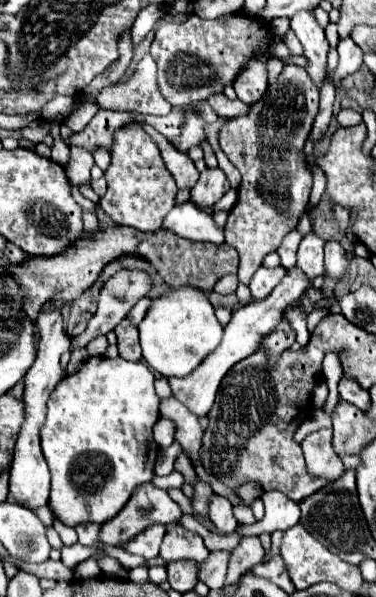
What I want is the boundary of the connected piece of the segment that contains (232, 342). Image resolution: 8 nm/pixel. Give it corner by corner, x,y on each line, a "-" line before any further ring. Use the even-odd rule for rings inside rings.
289,267
287,269
287,275
281,279
281,283
271,291
271,295
263,301
253,301
251,305
245,305
241,309
237,309
229,321
229,325
225,327
225,333
223,333
223,339
219,343
219,347
215,349
215,353
211,353
203,365
199,365
195,371
191,371
189,375
185,377
171,377
169,379
169,385
173,389
173,395
183,401
183,405
187,405
195,415
207,415
209,409
213,407
213,401
215,401
215,395
217,395
217,389
219,389
219,383
223,379
223,375
241,359
249,357
251,353
255,353
263,341
265,335
269,335
273,329
277,329
277,325
281,323
283,319
283,313
289,305
297,303
301,299
301,295
307,291
309,287
309,277
297,267

